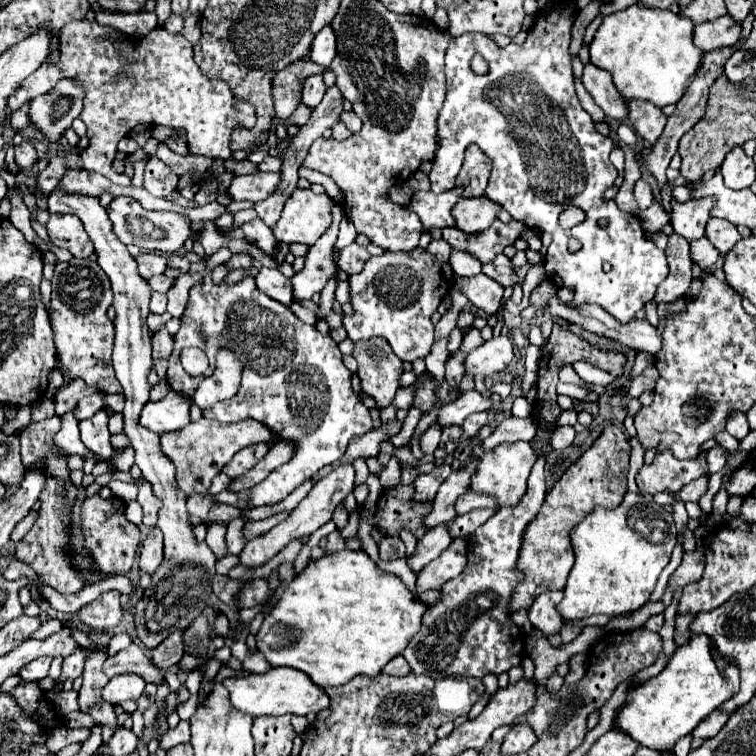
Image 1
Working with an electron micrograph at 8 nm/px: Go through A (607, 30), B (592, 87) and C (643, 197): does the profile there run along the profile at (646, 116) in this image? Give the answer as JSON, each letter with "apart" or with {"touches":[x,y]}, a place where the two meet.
{"A":{"touches":[645,100]},"B":{"touches":[626,110]},"C":"apart"}

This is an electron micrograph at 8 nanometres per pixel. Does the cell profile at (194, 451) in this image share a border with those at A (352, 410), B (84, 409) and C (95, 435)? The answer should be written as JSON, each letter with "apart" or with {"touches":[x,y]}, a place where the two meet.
{"A":{"touches":[244,418]},"B":"apart","C":"apart"}

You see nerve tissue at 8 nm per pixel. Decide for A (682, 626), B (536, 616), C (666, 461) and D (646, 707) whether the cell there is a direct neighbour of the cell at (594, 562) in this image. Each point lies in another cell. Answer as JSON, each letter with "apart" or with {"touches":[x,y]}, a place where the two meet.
{"A":"apart","B":{"touches":[557,605]},"C":{"touches":[646,493]},"D":"apart"}

